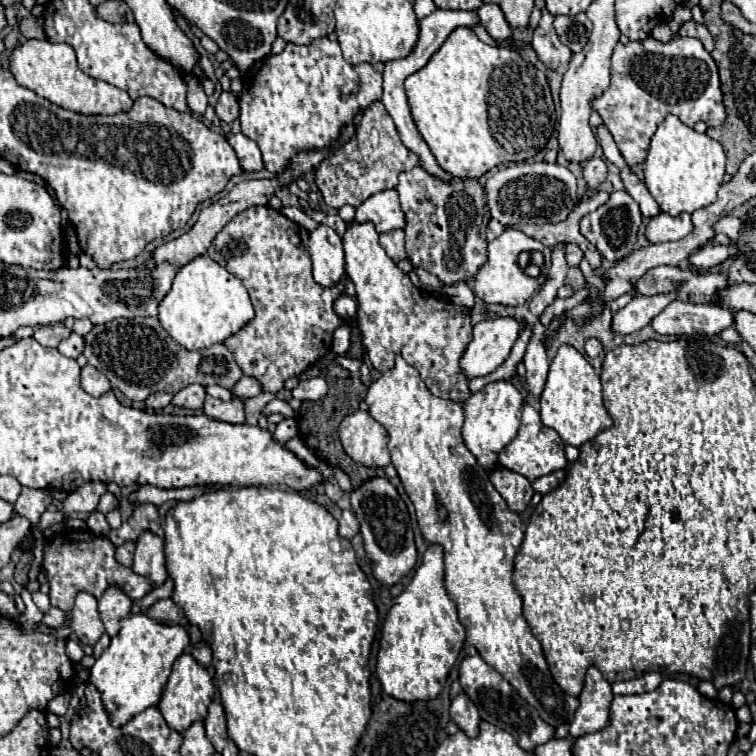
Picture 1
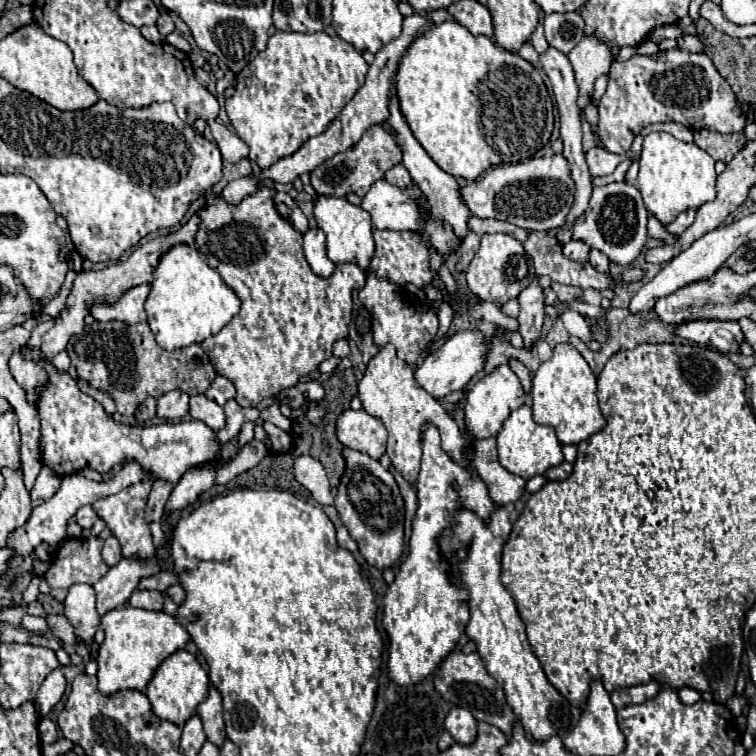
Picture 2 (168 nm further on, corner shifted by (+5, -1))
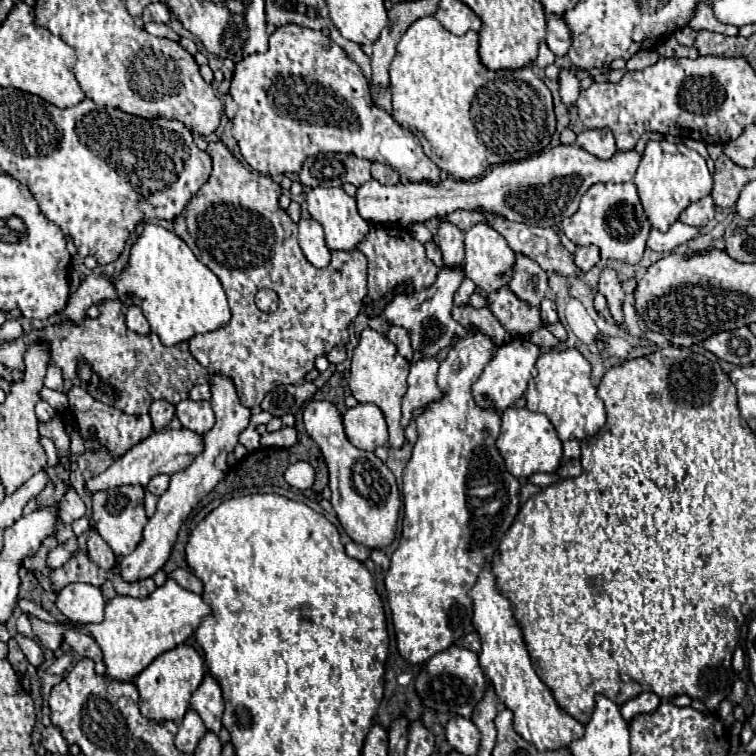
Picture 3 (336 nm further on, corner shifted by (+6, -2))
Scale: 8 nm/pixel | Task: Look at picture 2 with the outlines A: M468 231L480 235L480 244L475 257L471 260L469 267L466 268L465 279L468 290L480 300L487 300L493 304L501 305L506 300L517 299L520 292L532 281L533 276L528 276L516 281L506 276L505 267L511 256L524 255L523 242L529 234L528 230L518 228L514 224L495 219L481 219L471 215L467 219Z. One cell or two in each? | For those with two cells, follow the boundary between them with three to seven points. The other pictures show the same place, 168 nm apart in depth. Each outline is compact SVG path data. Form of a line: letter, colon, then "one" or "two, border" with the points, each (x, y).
A: two, border (480, 235), (488, 232), (503, 232), (512, 235), (521, 243)

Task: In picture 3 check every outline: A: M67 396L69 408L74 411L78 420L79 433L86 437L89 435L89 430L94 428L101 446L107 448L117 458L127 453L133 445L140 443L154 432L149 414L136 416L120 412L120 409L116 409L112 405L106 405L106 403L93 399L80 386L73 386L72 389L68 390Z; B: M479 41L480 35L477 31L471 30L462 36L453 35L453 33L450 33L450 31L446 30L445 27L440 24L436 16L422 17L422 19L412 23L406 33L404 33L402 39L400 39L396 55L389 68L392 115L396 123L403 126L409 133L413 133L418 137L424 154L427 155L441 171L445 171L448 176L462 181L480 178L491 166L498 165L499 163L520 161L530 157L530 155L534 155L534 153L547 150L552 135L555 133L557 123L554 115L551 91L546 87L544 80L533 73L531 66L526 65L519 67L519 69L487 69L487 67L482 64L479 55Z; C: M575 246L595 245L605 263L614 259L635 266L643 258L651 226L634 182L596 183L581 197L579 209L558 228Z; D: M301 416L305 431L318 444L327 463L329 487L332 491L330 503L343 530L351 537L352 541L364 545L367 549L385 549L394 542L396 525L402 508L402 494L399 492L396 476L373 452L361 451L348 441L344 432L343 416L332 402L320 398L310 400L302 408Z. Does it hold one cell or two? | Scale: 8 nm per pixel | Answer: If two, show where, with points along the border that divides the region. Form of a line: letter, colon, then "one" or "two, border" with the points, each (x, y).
A: one
B: one
C: one
D: one

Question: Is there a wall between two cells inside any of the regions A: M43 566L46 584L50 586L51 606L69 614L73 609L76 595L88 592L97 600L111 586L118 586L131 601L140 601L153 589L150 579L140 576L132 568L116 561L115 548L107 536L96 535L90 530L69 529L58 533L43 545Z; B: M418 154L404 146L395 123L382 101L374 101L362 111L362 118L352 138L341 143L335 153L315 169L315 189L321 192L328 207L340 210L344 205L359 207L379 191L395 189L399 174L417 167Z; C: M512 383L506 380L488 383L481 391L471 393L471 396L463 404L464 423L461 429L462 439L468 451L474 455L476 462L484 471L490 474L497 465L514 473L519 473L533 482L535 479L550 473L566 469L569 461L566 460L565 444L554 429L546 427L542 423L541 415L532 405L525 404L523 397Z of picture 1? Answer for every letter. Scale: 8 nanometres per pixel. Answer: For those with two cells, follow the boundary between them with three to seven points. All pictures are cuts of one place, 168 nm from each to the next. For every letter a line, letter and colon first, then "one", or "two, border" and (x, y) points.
A: one
B: one
C: two, border (524, 403), (520, 408), (518, 416), (519, 426), (517, 432), (499, 451), (498, 464)

